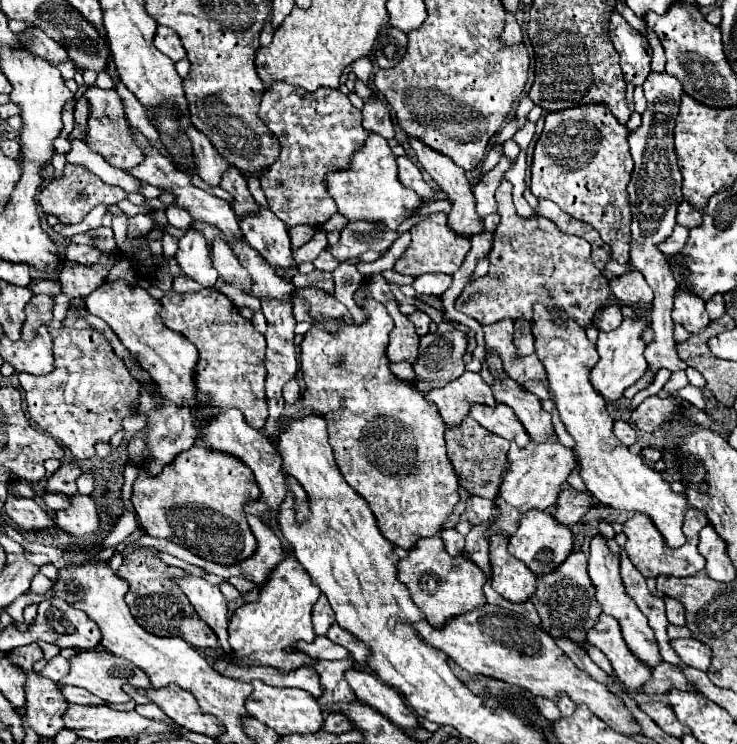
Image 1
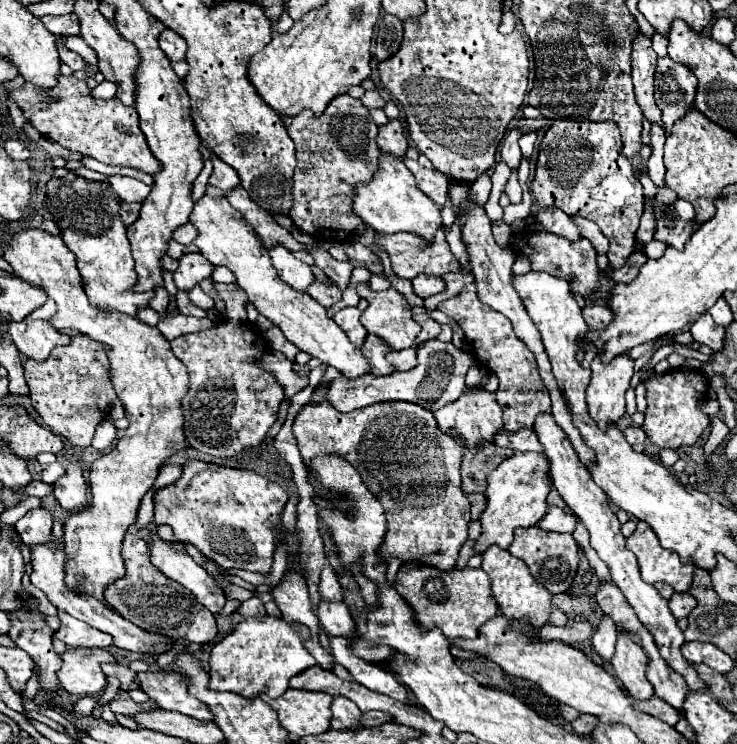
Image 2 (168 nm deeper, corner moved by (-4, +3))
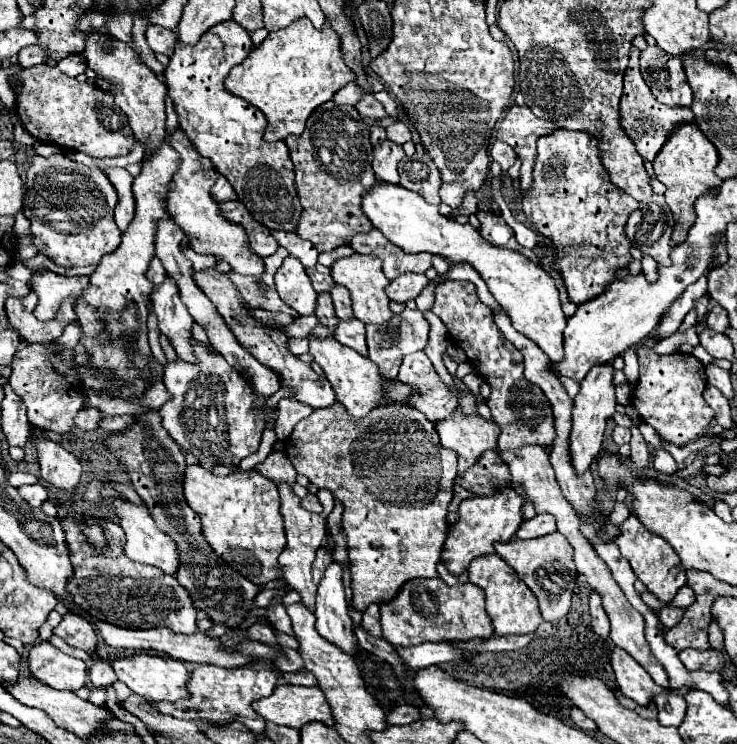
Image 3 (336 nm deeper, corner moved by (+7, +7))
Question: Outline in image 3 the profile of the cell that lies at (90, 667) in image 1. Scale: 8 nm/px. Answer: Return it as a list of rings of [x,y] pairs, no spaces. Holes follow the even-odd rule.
[[[49,641],[31,647],[29,669],[41,683],[61,691],[79,691],[85,687],[89,675],[89,669],[81,659],[69,657]]]

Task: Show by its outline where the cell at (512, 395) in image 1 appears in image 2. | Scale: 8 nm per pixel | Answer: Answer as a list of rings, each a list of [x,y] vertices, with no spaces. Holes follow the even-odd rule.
[[[540,415],[536,419],[536,435],[544,447],[544,455],[550,461],[550,477],[554,487],[558,489],[560,497],[564,499],[564,503],[568,507],[572,507],[576,511],[576,515],[580,517],[580,521],[586,525],[586,529],[590,531],[590,543],[592,549],[598,553],[598,557],[610,567],[612,573],[612,581],[620,587],[620,591],[624,593],[624,597],[628,599],[628,603],[632,605],[632,609],[636,611],[638,619],[642,621],[642,625],[652,633],[654,643],[662,655],[664,661],[668,661],[668,665],[672,665],[672,669],[676,673],[680,673],[690,691],[700,691],[706,689],[706,683],[700,679],[700,675],[696,673],[696,669],[684,661],[680,647],[686,643],[684,635],[680,631],[680,627],[676,625],[674,615],[668,609],[668,601],[654,589],[654,585],[648,585],[642,581],[640,571],[638,571],[638,561],[636,557],[626,549],[626,539],[620,533],[620,521],[616,519],[606,493],[592,481],[590,473],[584,469],[584,465],[580,465],[580,459],[576,457],[576,451],[572,449],[568,437],[564,437],[564,431],[552,421],[552,415]]]

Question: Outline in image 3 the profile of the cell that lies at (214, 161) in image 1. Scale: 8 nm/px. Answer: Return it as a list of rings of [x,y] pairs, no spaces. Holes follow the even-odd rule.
[[[217,175],[217,181],[215,181],[213,189],[211,189],[211,195],[213,195],[217,201],[231,201],[231,199],[237,199],[233,187],[231,187],[229,181],[227,181],[225,177],[221,177],[221,175]]]

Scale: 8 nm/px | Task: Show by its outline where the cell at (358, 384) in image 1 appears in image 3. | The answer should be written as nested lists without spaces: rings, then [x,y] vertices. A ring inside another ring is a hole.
[[[339,402],[326,408],[317,408],[313,413],[299,421],[293,429],[293,433],[289,435],[289,439],[285,441],[285,455],[289,457],[289,461],[293,463],[297,475],[303,475],[309,479],[309,483],[313,483],[317,489],[329,489],[331,495],[335,499],[339,499],[343,503],[343,517],[341,517],[341,525],[343,531],[347,535],[347,547],[349,547],[349,565],[351,565],[351,587],[353,587],[353,605],[359,611],[365,611],[365,607],[369,603],[381,603],[381,601],[389,601],[391,597],[397,595],[397,591],[401,589],[401,585],[409,579],[415,577],[439,577],[437,573],[437,563],[441,559],[443,553],[443,545],[445,545],[445,537],[449,531],[447,525],[447,513],[449,513],[449,503],[453,499],[453,479],[457,477],[457,453],[453,453],[451,449],[445,449],[439,443],[435,425],[431,421],[425,419],[425,415],[417,409],[413,409],[411,405],[381,405],[381,409],[373,409],[373,413],[369,413],[367,417],[363,417],[361,421],[353,421],[353,417],[349,417],[345,407]]]

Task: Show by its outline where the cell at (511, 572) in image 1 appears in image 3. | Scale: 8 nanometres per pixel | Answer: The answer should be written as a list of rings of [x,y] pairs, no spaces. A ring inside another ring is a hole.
[[[487,555],[487,557],[477,557],[471,561],[469,565],[469,581],[479,585],[485,595],[487,595],[487,613],[493,621],[495,633],[499,635],[515,635],[515,633],[533,633],[537,631],[539,623],[543,621],[541,611],[537,609],[537,597],[533,597],[533,593],[529,593],[529,587],[525,585],[525,581],[521,581],[521,577],[517,577],[517,573],[513,573],[513,569],[509,569],[509,565],[505,565],[505,561],[501,561],[501,557]]]

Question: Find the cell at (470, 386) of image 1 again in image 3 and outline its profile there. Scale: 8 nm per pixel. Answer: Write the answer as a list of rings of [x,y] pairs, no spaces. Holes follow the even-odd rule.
[[[461,407],[445,417],[445,421],[437,421],[435,429],[441,437],[441,445],[459,455],[459,475],[463,475],[483,451],[497,449],[497,437],[501,433],[495,421],[479,413],[465,415]]]

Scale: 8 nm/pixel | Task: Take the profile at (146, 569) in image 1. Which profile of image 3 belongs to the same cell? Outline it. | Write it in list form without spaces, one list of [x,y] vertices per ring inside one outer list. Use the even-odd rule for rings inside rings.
[[[69,513],[67,517],[61,519],[61,523],[65,529],[65,539],[69,545],[71,563],[75,571],[67,589],[73,595],[75,603],[81,605],[81,609],[85,609],[91,617],[99,621],[107,621],[129,629],[167,627],[175,633],[185,633],[185,635],[199,631],[197,607],[193,605],[189,591],[183,585],[179,585],[179,581],[173,575],[167,575],[161,569],[151,565],[129,561],[123,553],[125,533],[113,521],[105,521],[103,525],[109,547],[101,553],[87,547],[87,541],[81,535],[81,529],[73,527],[73,523],[77,523],[77,517],[81,515]]]

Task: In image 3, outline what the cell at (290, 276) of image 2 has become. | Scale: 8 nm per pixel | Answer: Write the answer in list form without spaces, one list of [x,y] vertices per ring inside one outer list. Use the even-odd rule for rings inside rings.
[[[289,257],[275,273],[275,287],[279,297],[293,307],[299,315],[311,315],[315,309],[317,293],[311,287],[311,281],[305,273],[305,267],[295,259]]]

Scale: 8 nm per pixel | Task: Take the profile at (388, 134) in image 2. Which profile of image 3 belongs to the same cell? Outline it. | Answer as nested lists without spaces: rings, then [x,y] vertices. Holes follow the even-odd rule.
[[[385,139],[383,143],[375,145],[373,149],[373,171],[377,179],[387,183],[399,183],[397,163],[405,157],[405,151],[401,145]]]

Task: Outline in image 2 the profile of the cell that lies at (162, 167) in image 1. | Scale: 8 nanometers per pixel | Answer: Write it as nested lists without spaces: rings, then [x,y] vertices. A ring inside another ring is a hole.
[[[58,75],[58,83],[52,89],[24,83],[20,89],[14,89],[10,97],[22,107],[24,117],[40,131],[42,137],[56,141],[68,151],[76,151],[106,165],[126,165],[142,169],[144,173],[160,171],[160,163],[148,149],[144,133],[140,133],[136,109],[126,107],[118,97],[108,101],[92,97],[88,83],[74,75]]]

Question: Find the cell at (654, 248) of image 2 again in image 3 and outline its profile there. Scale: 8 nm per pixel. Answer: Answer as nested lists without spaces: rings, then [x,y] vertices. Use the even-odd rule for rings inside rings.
[[[643,255],[641,257],[641,265],[643,265],[643,273],[648,281],[656,281],[658,277],[657,262],[651,255]]]

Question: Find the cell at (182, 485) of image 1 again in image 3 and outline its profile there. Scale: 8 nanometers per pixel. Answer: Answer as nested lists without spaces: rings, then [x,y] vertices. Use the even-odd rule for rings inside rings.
[[[187,467],[183,493],[187,505],[201,517],[201,533],[211,549],[255,585],[279,579],[279,555],[285,547],[285,527],[281,525],[281,499],[277,485],[257,471],[217,477],[203,467]]]

